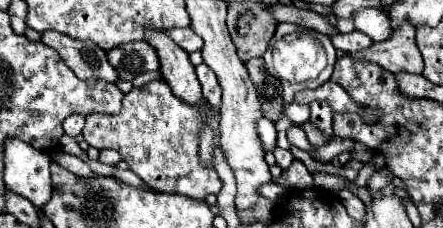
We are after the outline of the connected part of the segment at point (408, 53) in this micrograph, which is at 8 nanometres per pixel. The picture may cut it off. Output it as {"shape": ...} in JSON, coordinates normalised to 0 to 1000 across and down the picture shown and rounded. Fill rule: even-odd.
{"shape":[[[921,101],[907,110],[907,127],[894,127],[871,180],[840,189],[831,215],[813,232],[795,232],[795,259],[822,259],[840,268],[849,285],[862,285],[880,320],[935,320],[953,329],[957,268],[944,232],[939,171],[935,171],[935,118]]]}

